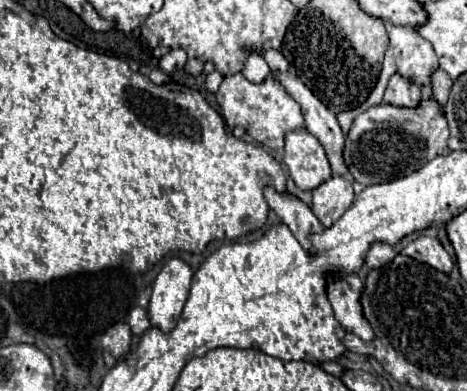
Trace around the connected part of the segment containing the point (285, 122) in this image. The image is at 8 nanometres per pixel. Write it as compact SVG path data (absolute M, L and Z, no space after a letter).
M242 74L226 76L220 84L220 90L216 92L216 100L220 106L220 114L224 116L224 120L230 128L234 128L234 126L246 128L246 132L256 142L260 142L272 150L284 148L284 136L288 132L304 128L300 104L274 78L268 78L262 84L254 84L254 82L246 80Z

